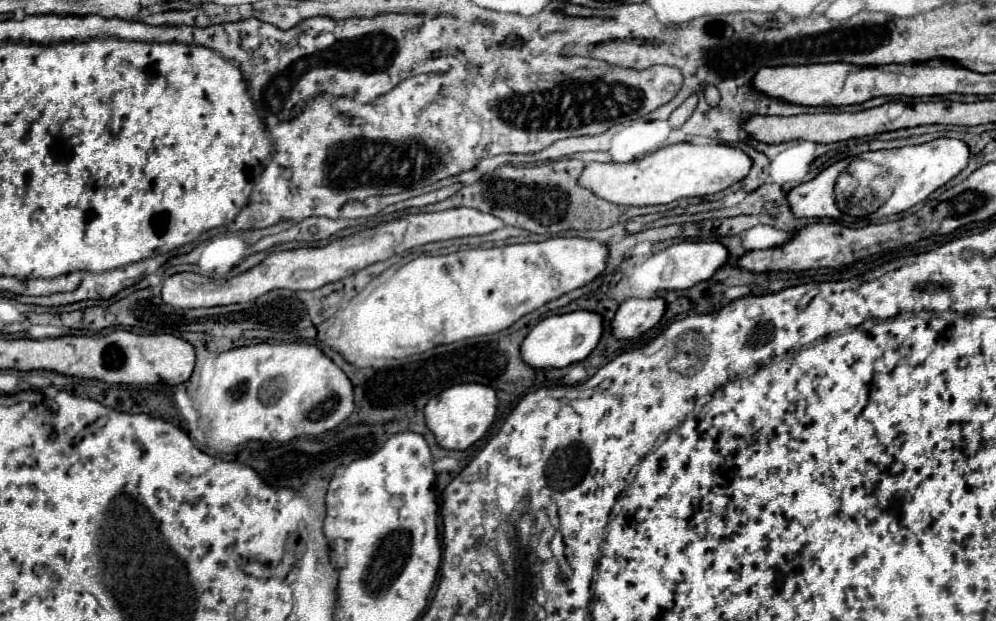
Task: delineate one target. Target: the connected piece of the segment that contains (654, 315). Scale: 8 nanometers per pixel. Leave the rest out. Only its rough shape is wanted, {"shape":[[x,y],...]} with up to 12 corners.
{"shape":[[630,298],[612,320],[614,338],[636,338],[662,320],[664,298]]}

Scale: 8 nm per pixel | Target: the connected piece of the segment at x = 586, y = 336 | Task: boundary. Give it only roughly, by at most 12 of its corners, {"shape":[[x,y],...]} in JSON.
{"shape":[[590,310],[540,320],[522,342],[532,368],[564,368],[598,346]]}

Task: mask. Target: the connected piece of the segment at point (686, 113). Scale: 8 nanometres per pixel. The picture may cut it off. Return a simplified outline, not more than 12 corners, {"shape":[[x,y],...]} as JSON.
{"shape":[[690,96],[670,114],[670,128],[680,126],[694,112],[698,98]]}

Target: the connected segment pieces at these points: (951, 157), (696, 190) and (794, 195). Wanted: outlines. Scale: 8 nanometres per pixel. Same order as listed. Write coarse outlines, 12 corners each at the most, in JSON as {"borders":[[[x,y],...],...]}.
{"borders":[[[962,140],[864,152],[896,176],[882,212],[900,214],[958,176]],[[672,144],[588,162],[578,184],[620,206],[670,204],[740,182],[726,144]],[[840,160],[790,190],[798,218],[854,222],[836,208],[834,184],[852,162]]]}

